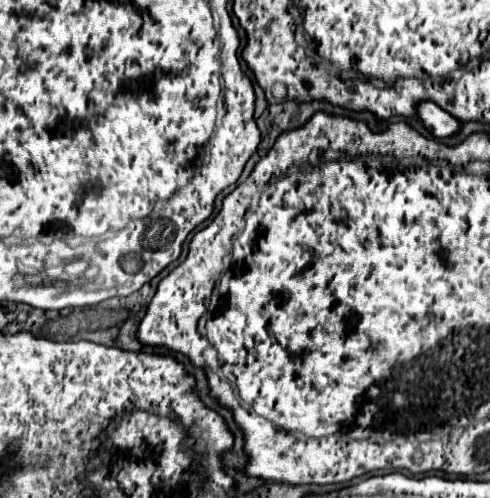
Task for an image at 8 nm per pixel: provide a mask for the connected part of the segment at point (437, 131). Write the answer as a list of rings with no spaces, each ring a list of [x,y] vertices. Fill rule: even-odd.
[[[420,101],[416,105],[416,117],[438,139],[450,137],[450,135],[454,135],[460,129],[460,121],[456,117],[452,117],[450,113],[446,113],[444,109],[440,109],[432,101]]]

